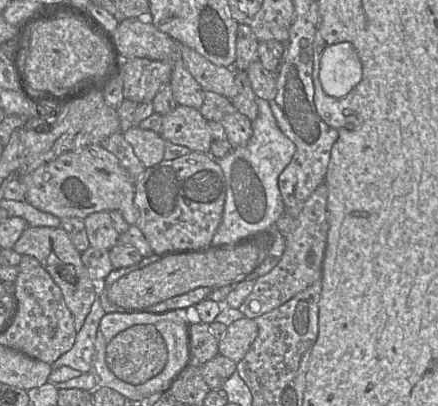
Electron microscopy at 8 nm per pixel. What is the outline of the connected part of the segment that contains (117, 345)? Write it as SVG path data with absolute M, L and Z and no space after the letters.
M137 324L117 334L107 345L106 363L120 380L140 385L163 371L168 360L168 348L153 324Z

